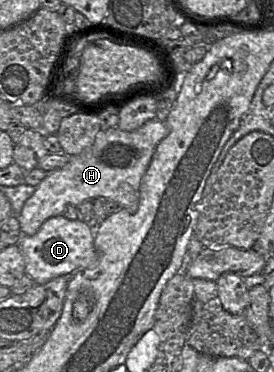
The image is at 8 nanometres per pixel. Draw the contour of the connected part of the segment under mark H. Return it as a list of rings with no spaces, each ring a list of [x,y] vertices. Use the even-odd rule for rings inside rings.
[[[156,118],[147,121],[133,131],[123,131],[119,128],[99,131],[94,143],[76,156],[69,156],[69,162],[62,168],[48,172],[48,175],[36,186],[35,192],[24,203],[17,218],[21,233],[32,236],[37,233],[41,225],[49,218],[62,215],[67,206],[78,206],[84,201],[103,199],[116,202],[129,213],[135,213],[139,203],[139,187],[153,153],[160,141],[168,135],[168,128],[164,122]]]

